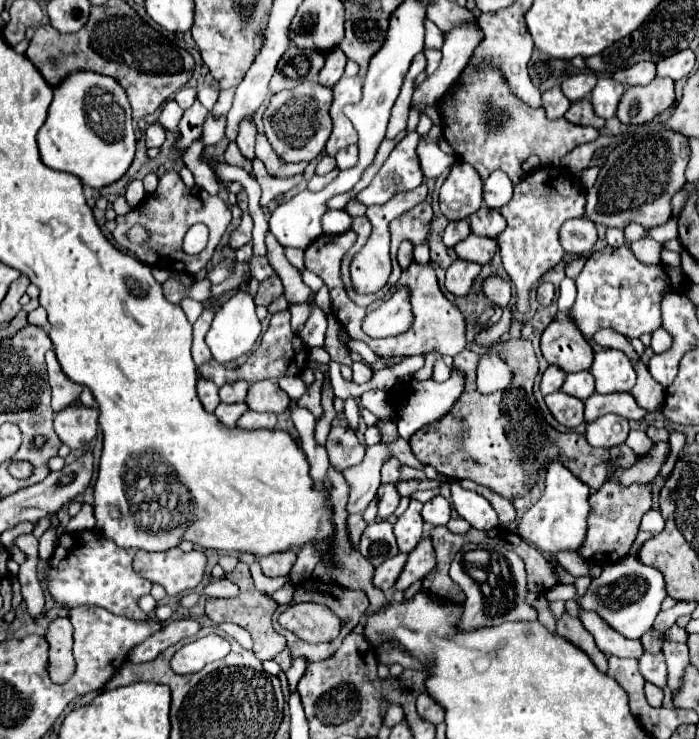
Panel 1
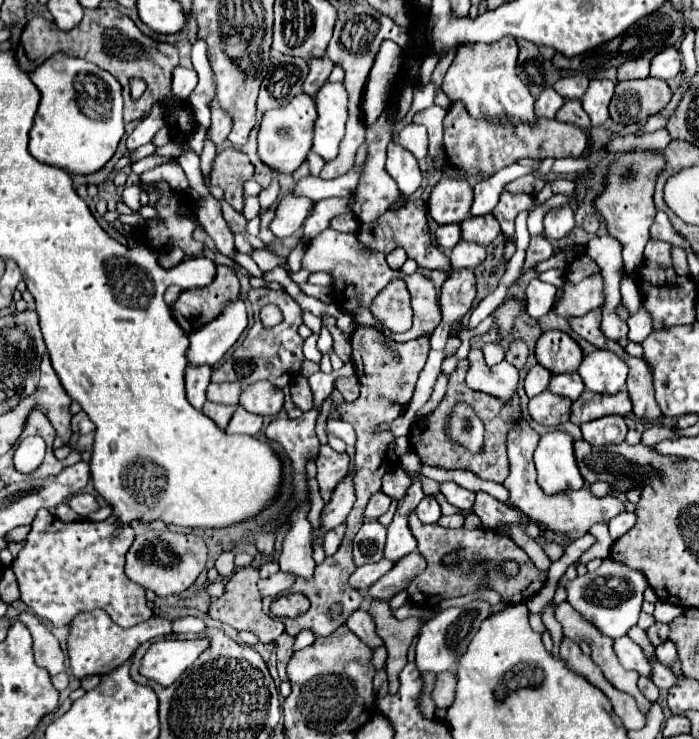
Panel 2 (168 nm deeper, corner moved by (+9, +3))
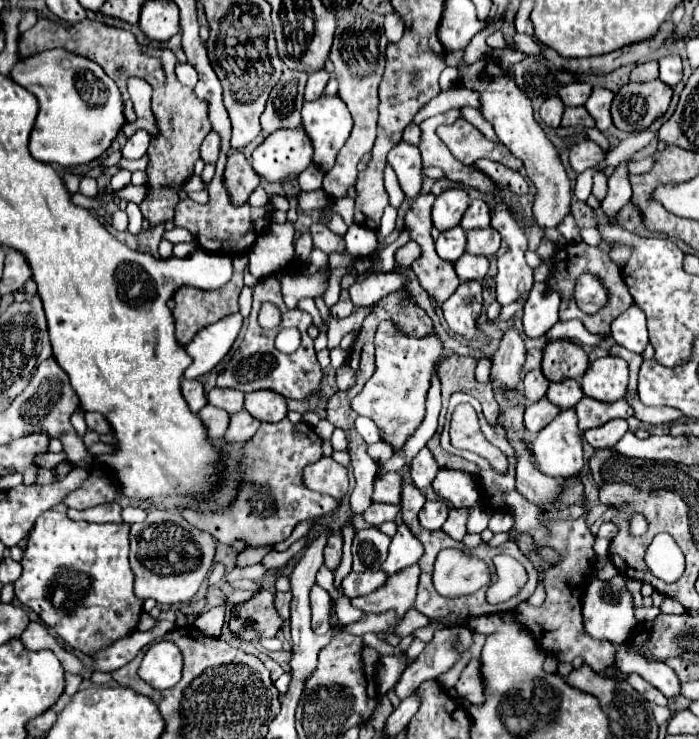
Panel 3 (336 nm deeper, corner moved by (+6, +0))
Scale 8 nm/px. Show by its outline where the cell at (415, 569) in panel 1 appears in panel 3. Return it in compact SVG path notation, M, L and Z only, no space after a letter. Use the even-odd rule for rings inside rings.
M418 565L406 567L404 571L388 577L388 581L378 591L374 591L366 597L356 597L350 603L364 613L396 611L396 615L402 617L414 605L418 577L420 577Z

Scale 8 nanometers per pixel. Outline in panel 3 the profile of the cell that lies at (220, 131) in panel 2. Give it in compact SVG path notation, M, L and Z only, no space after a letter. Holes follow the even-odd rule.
M214 131L208 133L204 143L200 145L200 159L204 163L212 163L212 165L216 163L216 159L218 159L218 135L214 135Z

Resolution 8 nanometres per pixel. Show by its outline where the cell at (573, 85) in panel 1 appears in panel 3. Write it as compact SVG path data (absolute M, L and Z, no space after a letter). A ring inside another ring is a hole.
M570 83L558 91L558 97L562 99L562 103L566 107L578 107L578 105L586 103L586 99L590 97L590 91L592 91L592 87L586 83Z

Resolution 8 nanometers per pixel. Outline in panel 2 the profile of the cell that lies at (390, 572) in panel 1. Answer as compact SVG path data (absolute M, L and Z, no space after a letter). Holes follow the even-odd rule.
M381 558L379 562L373 562L373 564L365 564L365 566L359 566L351 578L349 578L349 584L357 590L369 590L383 574L387 574L389 570L393 568L393 562L387 560L387 558Z

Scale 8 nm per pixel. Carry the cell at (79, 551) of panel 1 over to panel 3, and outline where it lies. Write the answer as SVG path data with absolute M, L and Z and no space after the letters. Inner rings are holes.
M46 511L38 517L34 529L28 535L26 553L22 557L22 575L14 583L16 597L22 605L34 609L40 619L52 627L60 639L64 639L72 649L78 649L86 655L94 655L110 643L136 631L142 599L132 591L134 573L128 565L128 533L126 523L86 523L72 521L62 511ZM64 575L88 575L86 587L80 579L74 579L76 591L74 597L66 597L62 605L54 605L52 597L56 583L68 585Z

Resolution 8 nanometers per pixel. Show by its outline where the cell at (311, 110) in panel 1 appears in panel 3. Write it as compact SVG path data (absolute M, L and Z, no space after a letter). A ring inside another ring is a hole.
M298 127L294 131L274 131L274 135L268 135L264 139L264 143L258 145L252 153L252 169L268 183L296 179L310 165L312 165L312 143L310 143L308 135L302 133L302 127Z

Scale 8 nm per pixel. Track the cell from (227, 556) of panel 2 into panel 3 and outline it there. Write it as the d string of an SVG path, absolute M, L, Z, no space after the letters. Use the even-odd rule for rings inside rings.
M262 545L262 547L246 547L242 553L238 553L238 567L244 565L252 565L252 563L260 563L262 557L272 551L270 545Z

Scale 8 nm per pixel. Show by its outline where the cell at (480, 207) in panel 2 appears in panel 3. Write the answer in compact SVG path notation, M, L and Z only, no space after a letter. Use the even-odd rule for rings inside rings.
M480 199L472 201L470 207L466 209L466 215L462 217L460 227L464 231L470 231L470 229L484 229L488 225L490 225L490 207Z

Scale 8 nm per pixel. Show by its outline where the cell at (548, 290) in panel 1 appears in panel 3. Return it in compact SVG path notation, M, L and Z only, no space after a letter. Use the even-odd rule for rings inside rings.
M534 283L522 315L526 337L536 339L546 335L546 331L558 323L558 305L558 295L548 293L546 283Z

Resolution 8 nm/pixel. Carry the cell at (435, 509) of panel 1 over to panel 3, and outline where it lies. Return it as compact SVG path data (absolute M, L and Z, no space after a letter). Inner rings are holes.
M426 501L426 505L420 511L420 525L424 529L442 529L446 517L448 517L448 505L444 501Z

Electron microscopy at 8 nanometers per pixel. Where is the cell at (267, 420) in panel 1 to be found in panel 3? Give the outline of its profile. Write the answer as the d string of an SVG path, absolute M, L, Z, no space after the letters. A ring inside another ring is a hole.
M240 411L238 415L230 417L230 425L228 431L224 433L224 441L226 443L242 443L242 441L250 441L252 435L258 431L260 421L256 421L254 417L250 417L246 411Z

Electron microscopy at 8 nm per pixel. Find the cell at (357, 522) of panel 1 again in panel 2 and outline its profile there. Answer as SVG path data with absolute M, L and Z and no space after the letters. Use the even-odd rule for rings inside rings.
M345 524L333 528L333 530L329 530L325 534L325 554L327 556L333 556L337 552L337 548L339 548L339 544L343 540L343 534L345 534Z

